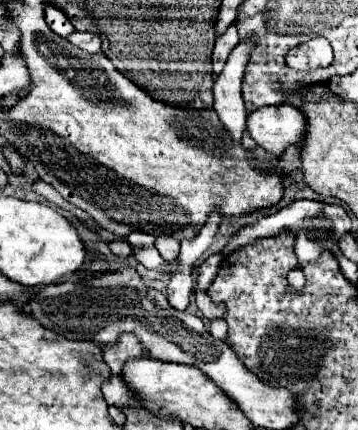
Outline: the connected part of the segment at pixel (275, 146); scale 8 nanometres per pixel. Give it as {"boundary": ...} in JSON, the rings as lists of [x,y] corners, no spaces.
{"boundary":[[[293,105],[263,107],[247,117],[247,129],[265,151],[283,155],[287,147],[303,147],[307,129],[305,113]]]}

